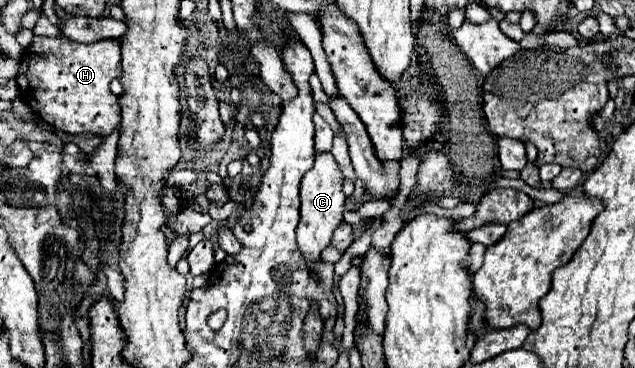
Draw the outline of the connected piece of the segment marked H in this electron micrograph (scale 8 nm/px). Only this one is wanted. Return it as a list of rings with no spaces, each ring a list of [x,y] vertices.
[[[34,36],[32,44],[22,52],[16,82],[20,88],[22,102],[26,102],[34,110],[34,114],[38,114],[54,130],[62,130],[66,134],[92,132],[106,138],[120,126],[118,96],[110,92],[110,82],[118,74],[118,40],[78,44],[68,40],[66,36]]]

